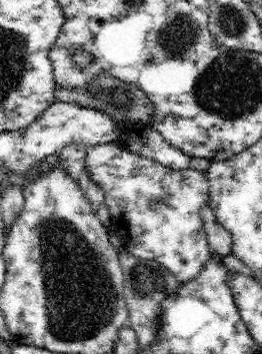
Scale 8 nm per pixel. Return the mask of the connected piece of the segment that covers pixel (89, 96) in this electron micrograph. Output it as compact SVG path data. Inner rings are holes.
M106 72L99 73L89 86L86 84L83 88L58 88L56 102L76 103L80 106L100 109L100 111L108 113L115 123L120 119L127 119L146 124L153 118L155 112L154 102L136 84L126 83Z

